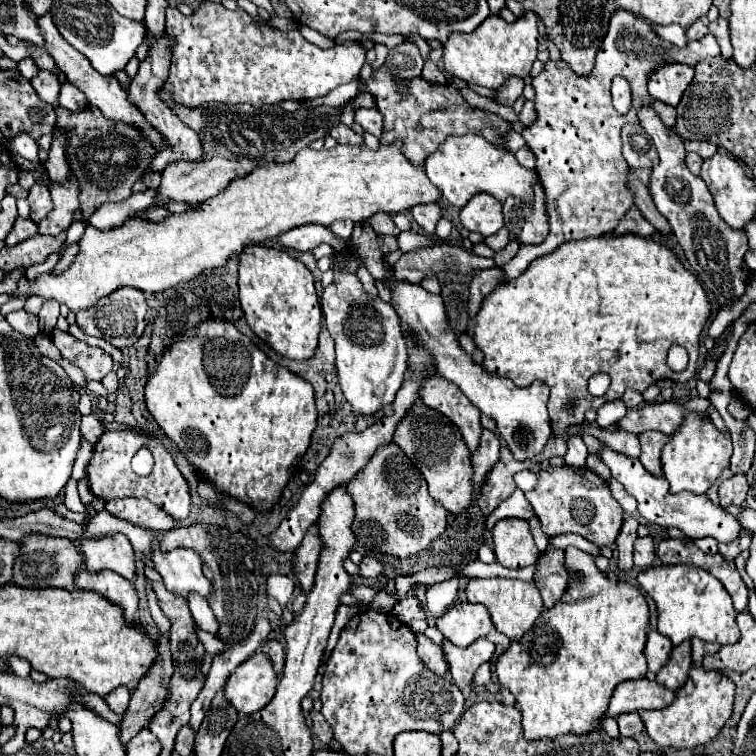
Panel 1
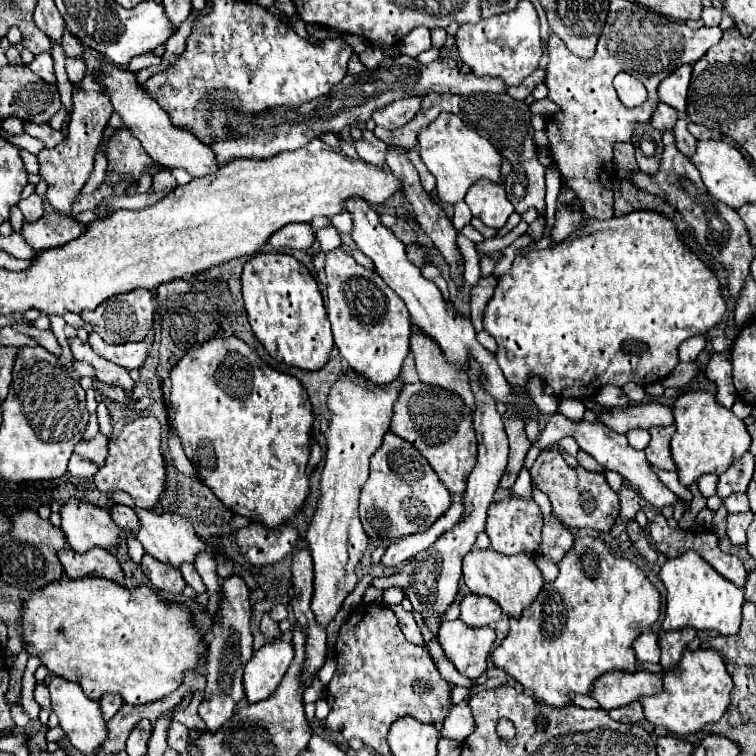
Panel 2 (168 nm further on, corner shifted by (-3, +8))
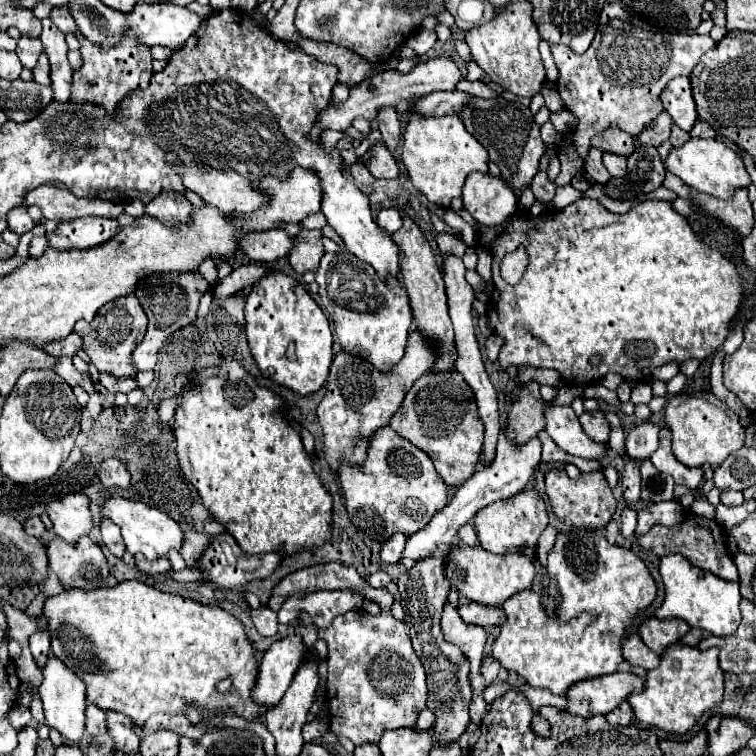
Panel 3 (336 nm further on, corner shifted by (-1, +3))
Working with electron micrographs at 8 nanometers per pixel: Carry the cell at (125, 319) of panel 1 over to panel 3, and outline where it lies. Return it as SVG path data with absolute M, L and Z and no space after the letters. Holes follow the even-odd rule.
M134 294L128 298L116 298L116 302L108 302L100 314L90 324L78 324L74 330L82 336L82 350L90 356L92 364L98 372L108 372L114 378L136 378L136 368L132 366L132 350L144 340L146 334L146 314Z

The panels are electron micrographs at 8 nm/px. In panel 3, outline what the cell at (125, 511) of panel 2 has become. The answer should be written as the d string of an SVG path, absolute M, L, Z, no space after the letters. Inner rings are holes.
M104 518L100 524L100 534L102 534L102 542L104 546L114 554L114 556L122 556L126 552L126 546L122 542L122 534L120 534L120 526L116 526L112 520Z

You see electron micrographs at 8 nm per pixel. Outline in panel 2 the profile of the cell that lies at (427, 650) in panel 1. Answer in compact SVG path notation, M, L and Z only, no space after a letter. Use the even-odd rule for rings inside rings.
M390 605L390 609L394 609L396 617L398 617L398 623L400 623L400 629L402 633L406 635L406 639L410 643L416 643L416 645L426 645L424 637L422 637L422 631L414 619L414 615L410 611L404 611L402 605Z

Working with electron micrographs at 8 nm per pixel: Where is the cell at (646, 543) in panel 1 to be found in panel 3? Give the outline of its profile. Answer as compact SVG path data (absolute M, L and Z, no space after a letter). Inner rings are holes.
M626 506L622 510L622 526L620 526L624 536L634 536L636 530L636 510L632 510L630 506Z

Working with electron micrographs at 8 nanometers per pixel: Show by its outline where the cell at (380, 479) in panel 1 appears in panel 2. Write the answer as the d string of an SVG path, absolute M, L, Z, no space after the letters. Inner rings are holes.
M392 431L370 457L370 477L360 493L360 521L370 539L402 539L426 531L452 505L448 489L442 485L430 463L408 441Z

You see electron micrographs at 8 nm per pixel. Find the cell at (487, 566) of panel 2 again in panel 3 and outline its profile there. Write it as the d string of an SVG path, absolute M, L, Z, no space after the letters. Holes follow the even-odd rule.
M452 544L450 554L446 556L444 574L450 584L472 602L480 602L486 606L500 606L504 600L514 596L520 590L532 586L534 578L534 562L524 552L520 554L502 554L496 556L482 546L466 546L466 544Z

